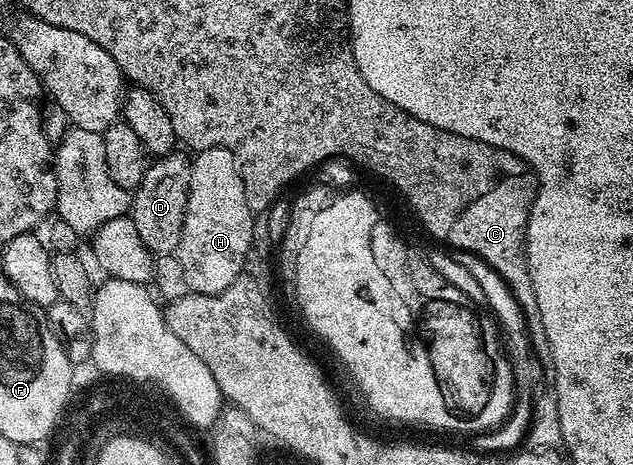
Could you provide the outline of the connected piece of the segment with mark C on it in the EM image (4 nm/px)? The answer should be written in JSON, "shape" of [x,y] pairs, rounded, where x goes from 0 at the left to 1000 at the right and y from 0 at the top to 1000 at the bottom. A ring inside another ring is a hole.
{"shape":[[[829,370],[823,378],[793,383],[785,398],[773,404],[773,413],[766,413],[766,422],[754,422],[747,439],[727,456],[705,518],[716,525],[719,538],[747,542],[766,559],[766,568],[779,574],[791,602],[798,602],[826,682],[833,686],[833,720],[839,727],[839,746],[847,766],[864,783],[870,774],[870,751],[861,723],[861,697],[855,688],[855,662],[848,662],[848,628],[842,628],[833,566],[833,484],[847,415],[848,385],[844,372]]]}

